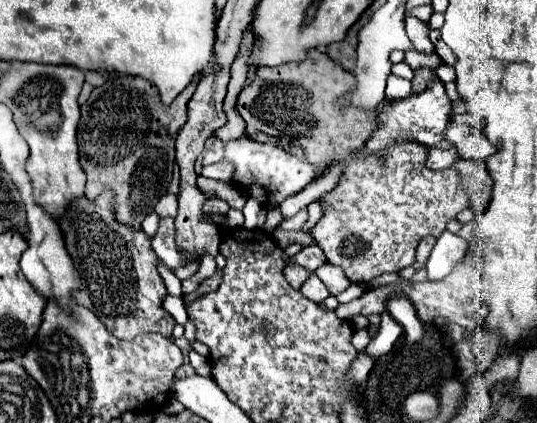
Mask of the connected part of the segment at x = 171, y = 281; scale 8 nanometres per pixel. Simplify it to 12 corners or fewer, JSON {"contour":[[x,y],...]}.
{"contour":[[160,261],[158,271],[166,283],[168,293],[182,297],[182,285],[172,271]]}

